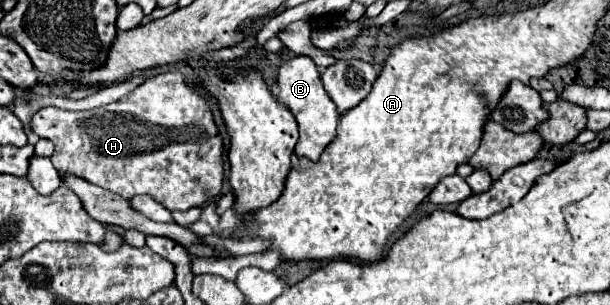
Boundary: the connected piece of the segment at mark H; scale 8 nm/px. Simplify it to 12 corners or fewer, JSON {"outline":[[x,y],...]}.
{"outline":[[183,73],[43,107],[59,173],[169,211],[213,201],[223,137]]}

